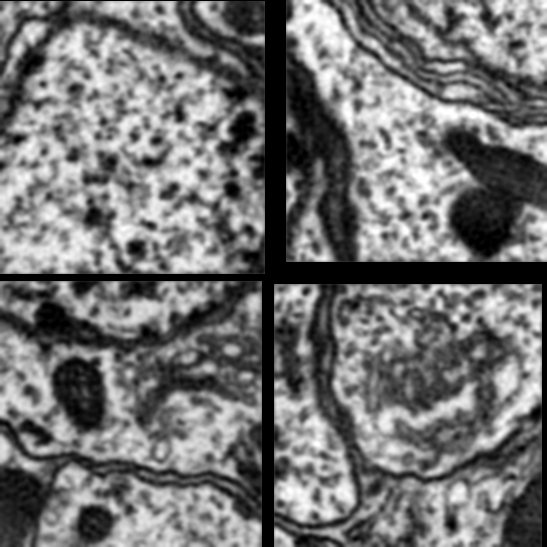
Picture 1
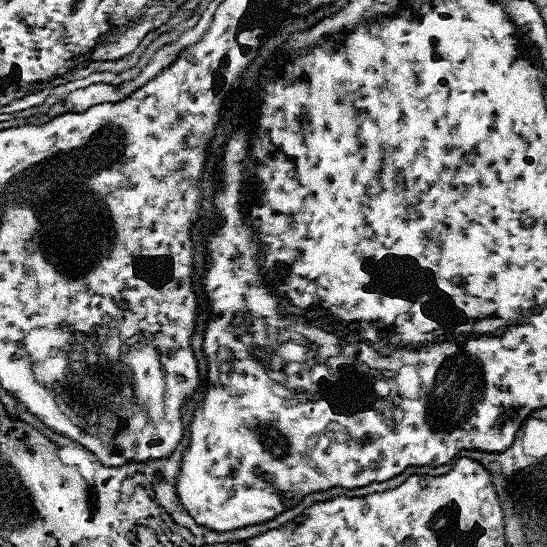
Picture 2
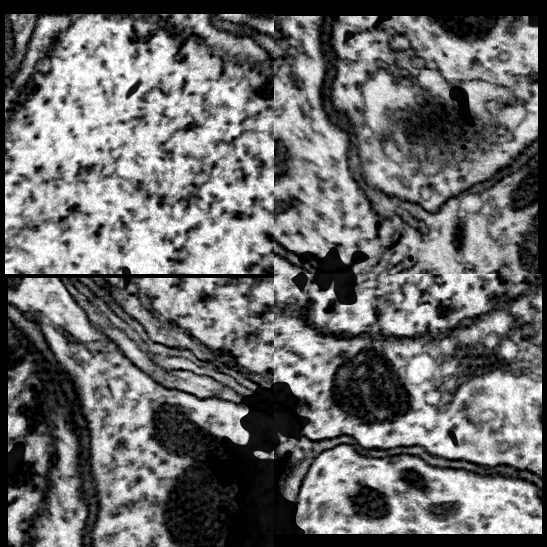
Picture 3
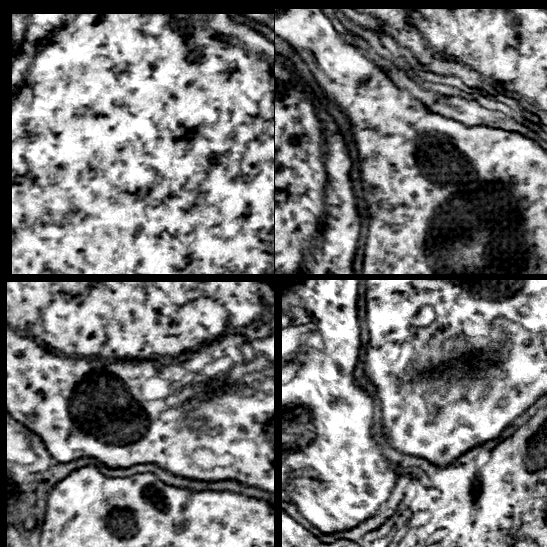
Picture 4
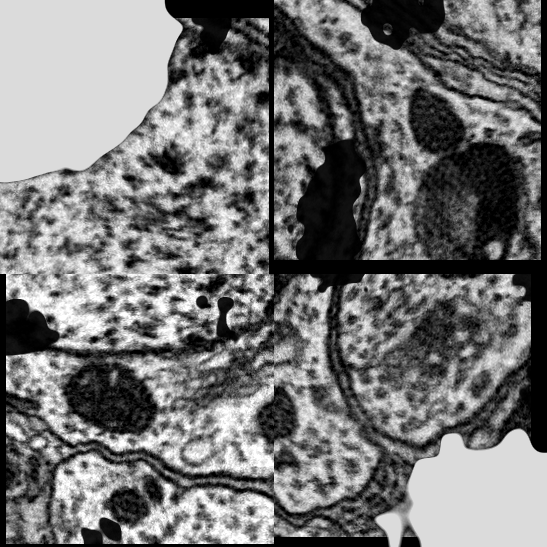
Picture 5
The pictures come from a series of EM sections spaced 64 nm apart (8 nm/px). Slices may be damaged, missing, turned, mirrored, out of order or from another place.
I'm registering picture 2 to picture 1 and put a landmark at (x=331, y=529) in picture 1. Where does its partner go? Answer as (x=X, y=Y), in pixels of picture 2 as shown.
(x=212, y=529)

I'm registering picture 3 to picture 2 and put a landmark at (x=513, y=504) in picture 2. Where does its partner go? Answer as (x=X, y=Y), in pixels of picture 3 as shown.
(x=292, y=487)

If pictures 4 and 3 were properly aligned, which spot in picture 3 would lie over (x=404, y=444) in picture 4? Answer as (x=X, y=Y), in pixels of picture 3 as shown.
(x=390, y=181)

